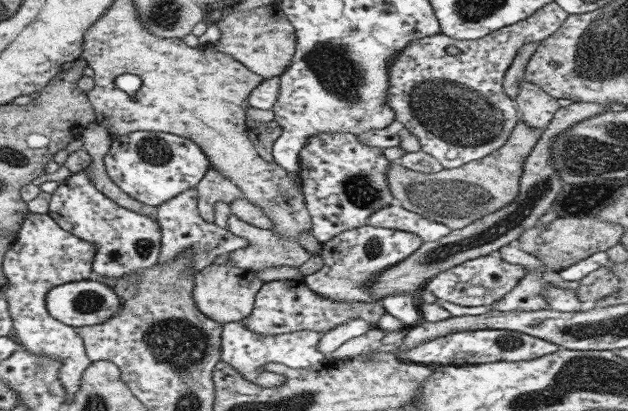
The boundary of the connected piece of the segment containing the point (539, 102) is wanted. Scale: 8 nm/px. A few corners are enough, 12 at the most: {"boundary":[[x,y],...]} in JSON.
{"boundary":[[523,79],[519,119],[541,131],[560,108],[555,96]]}

